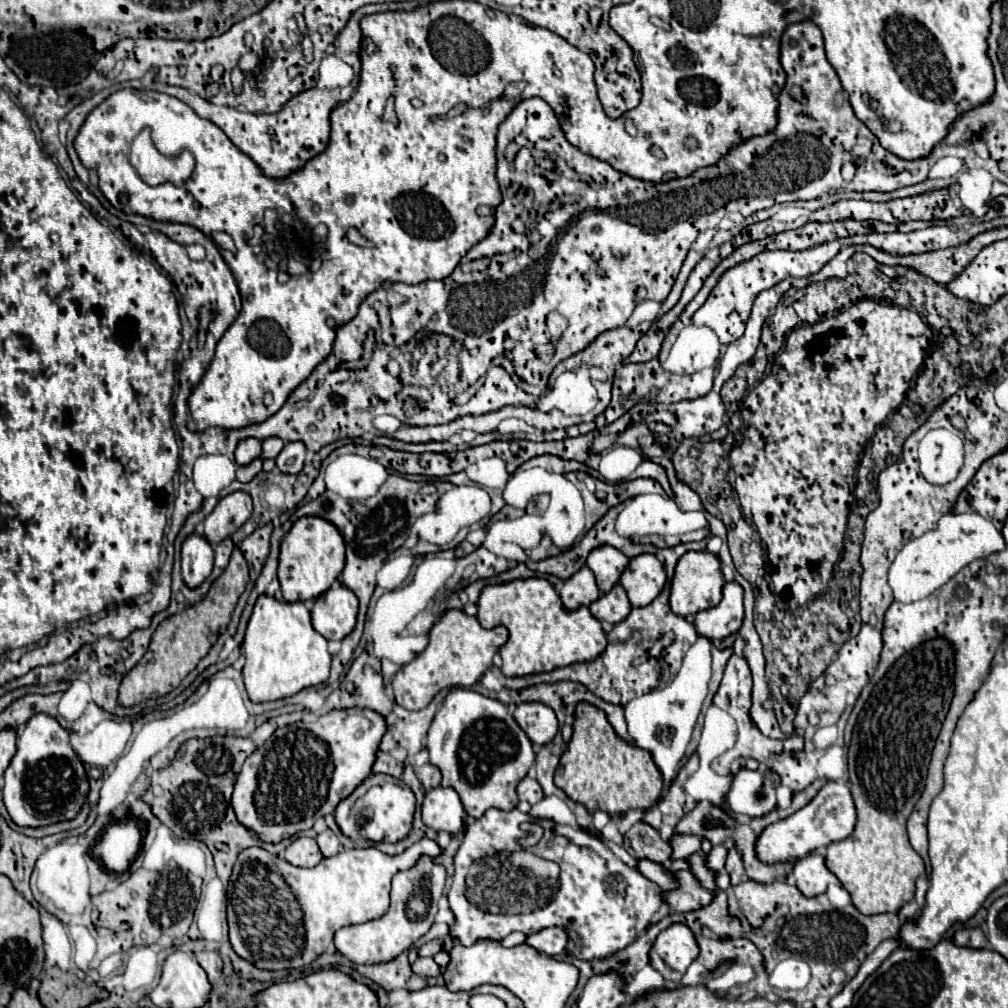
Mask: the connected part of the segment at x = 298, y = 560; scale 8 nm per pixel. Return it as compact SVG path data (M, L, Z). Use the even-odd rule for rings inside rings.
M301 517L293 523L285 539L281 541L279 553L279 583L285 601L307 601L315 599L337 581L345 565L345 541L341 531L323 517Z

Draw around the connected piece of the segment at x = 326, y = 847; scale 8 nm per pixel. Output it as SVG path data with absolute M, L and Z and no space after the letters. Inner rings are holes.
M325 829L323 833L319 833L319 835L317 835L317 843L319 843L321 853L323 853L325 857L331 857L331 855L335 855L335 853L341 849L341 843L339 843L337 835L335 835L331 829Z

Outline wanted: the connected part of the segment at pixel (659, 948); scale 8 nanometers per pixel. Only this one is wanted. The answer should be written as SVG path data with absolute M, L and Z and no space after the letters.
M673 923L665 931L659 933L649 959L651 965L669 981L679 983L687 967L697 959L699 945L695 933L683 925Z

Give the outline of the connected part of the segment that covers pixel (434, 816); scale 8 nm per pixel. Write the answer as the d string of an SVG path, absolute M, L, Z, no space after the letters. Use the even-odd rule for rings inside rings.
M435 787L427 791L423 801L423 823L435 831L459 833L463 827L465 809L453 787Z

